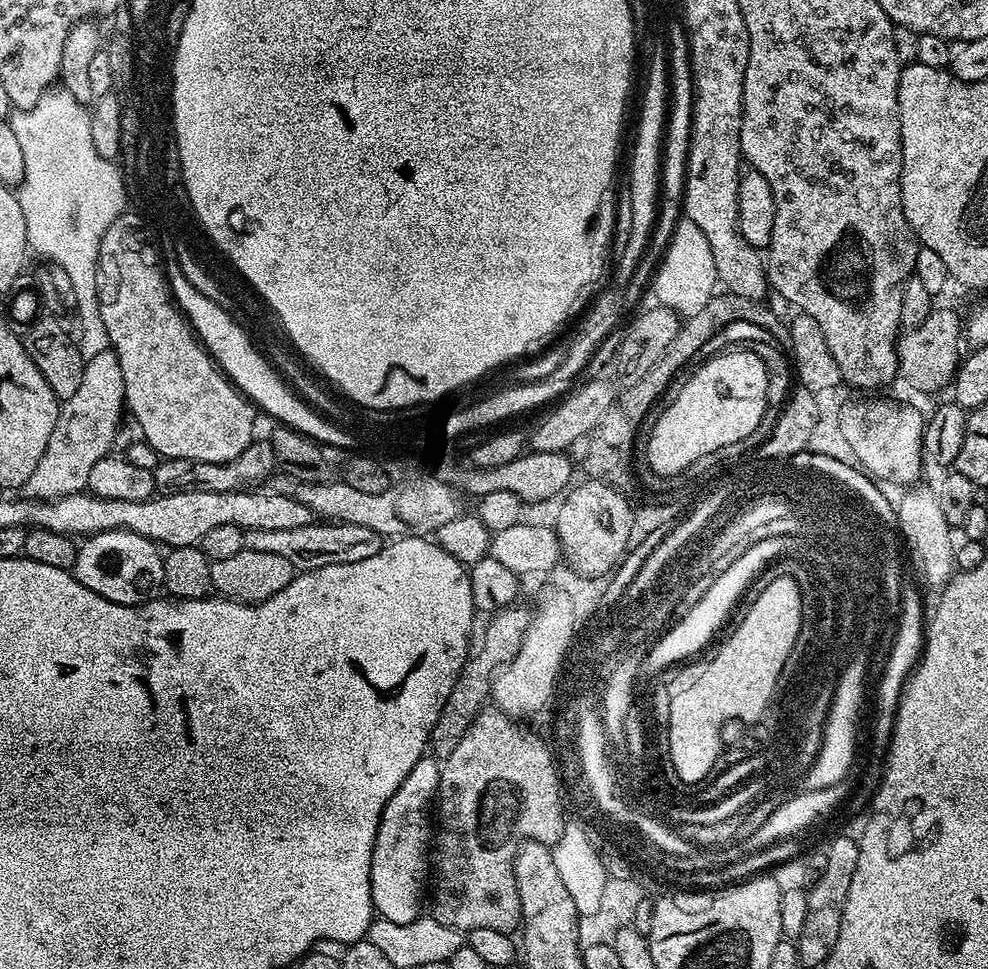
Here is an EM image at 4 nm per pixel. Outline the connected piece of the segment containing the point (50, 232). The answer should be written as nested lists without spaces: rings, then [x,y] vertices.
[[[49,90],[34,107],[17,111],[15,115],[16,117],[11,117],[10,123],[18,138],[18,146],[22,146],[24,178],[18,185],[18,195],[22,214],[26,214],[28,246],[35,255],[37,252],[38,255],[52,260],[53,265],[66,270],[77,298],[74,315],[80,319],[80,336],[75,337],[76,347],[80,349],[84,359],[89,360],[110,348],[108,331],[102,323],[98,306],[96,263],[106,230],[110,230],[110,226],[126,211],[126,185],[120,176],[119,167],[113,161],[102,158],[98,150],[94,150],[94,142],[90,142],[89,109],[76,102],[68,92]]]

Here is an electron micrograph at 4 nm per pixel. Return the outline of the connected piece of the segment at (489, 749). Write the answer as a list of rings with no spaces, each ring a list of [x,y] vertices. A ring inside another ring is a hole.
[[[485,710],[476,715],[475,722],[470,726],[470,730],[466,730],[466,734],[458,742],[458,746],[454,746],[454,750],[449,756],[443,757],[442,763],[440,764],[440,787],[438,791],[438,810],[440,806],[440,833],[438,831],[434,836],[434,860],[436,856],[436,885],[432,888],[432,910],[430,910],[430,916],[436,919],[444,926],[452,927],[456,931],[460,931],[463,934],[473,932],[474,930],[502,930],[506,933],[511,933],[513,931],[512,927],[519,925],[521,923],[520,919],[520,887],[516,884],[516,875],[514,874],[514,862],[516,861],[516,849],[520,847],[521,844],[526,840],[533,840],[539,844],[546,844],[549,846],[559,845],[565,831],[566,825],[564,825],[564,802],[566,806],[566,796],[562,791],[562,772],[558,767],[557,757],[554,755],[553,749],[547,748],[534,733],[531,727],[525,726],[519,719],[513,718],[506,712],[501,712],[499,710]]]

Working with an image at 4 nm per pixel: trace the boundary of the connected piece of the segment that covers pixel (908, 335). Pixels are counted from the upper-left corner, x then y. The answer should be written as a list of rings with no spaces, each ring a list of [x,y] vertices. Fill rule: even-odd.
[[[937,307],[916,328],[907,329],[899,337],[898,351],[900,354],[899,375],[912,388],[920,392],[936,392],[939,388],[946,389],[956,379],[957,368],[962,361],[960,354],[960,336],[962,340],[962,316],[952,308]]]

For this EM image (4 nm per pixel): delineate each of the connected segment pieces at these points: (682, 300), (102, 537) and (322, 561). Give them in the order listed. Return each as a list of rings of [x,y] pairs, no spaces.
[[[681,218],[672,231],[668,249],[664,252],[650,284],[650,292],[656,295],[655,303],[687,318],[702,310],[702,306],[710,302],[717,288],[714,253],[710,251],[710,242],[706,242],[706,234],[702,234],[702,230],[694,226],[694,222]]]
[[[123,530],[95,532],[76,549],[74,575],[78,582],[82,582],[82,586],[86,586],[86,590],[94,590],[94,594],[110,602],[145,604],[161,591],[164,556],[156,541],[142,538],[142,534]]]
[[[313,522],[297,526],[294,530],[247,530],[244,533],[245,548],[278,554],[286,558],[293,569],[305,572],[322,566],[363,562],[365,558],[374,558],[374,554],[381,552],[385,543],[385,537],[370,530],[370,526],[354,526],[343,522]]]

